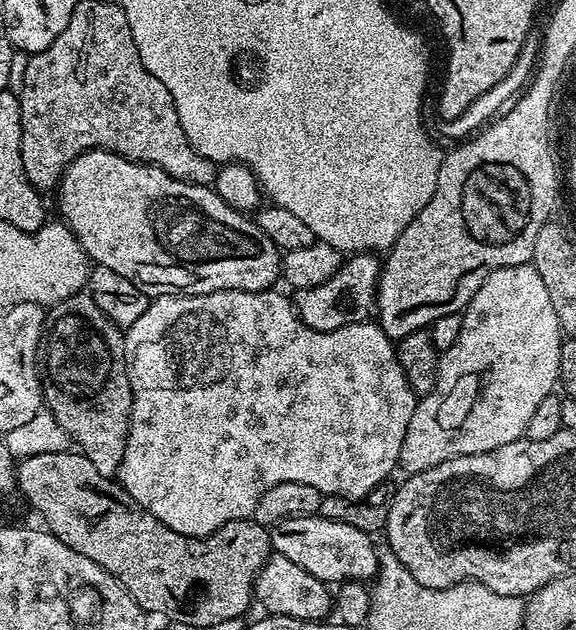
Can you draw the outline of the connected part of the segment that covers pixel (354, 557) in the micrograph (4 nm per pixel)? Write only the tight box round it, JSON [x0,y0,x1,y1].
[270,514,378,585]

